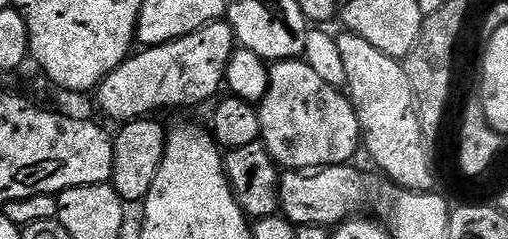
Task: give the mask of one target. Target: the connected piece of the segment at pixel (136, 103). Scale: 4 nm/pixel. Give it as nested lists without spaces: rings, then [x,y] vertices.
[[[226,20],[205,24],[172,42],[140,49],[140,54],[132,53],[99,83],[98,109],[124,123],[154,115],[154,110],[163,110],[166,106],[210,103],[220,93],[219,86],[221,90],[224,85],[227,65],[236,49],[235,32]]]

